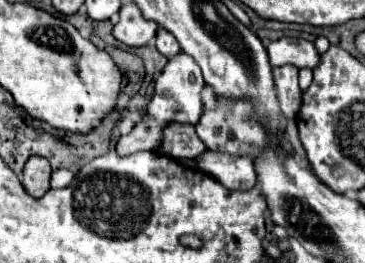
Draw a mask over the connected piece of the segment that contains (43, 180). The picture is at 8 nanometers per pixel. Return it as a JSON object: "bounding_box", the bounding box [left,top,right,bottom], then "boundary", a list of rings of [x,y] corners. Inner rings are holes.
{"bounding_box":[22,155,52,197],"boundary":[[[34,155],[26,161],[22,185],[32,197],[42,197],[50,189],[50,175],[52,175],[52,167],[48,159]]]}

